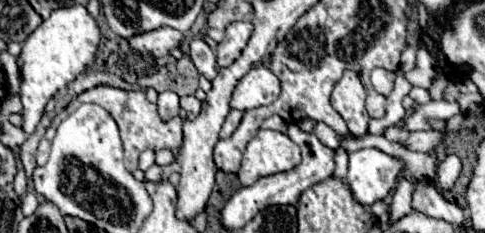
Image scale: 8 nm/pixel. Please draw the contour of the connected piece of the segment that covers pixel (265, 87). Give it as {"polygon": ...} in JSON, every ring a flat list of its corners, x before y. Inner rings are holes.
{"polygon":[[257,66,247,76,243,76,241,82,235,86,231,106,237,110,267,106,277,100,279,92,279,78,269,68]]}

